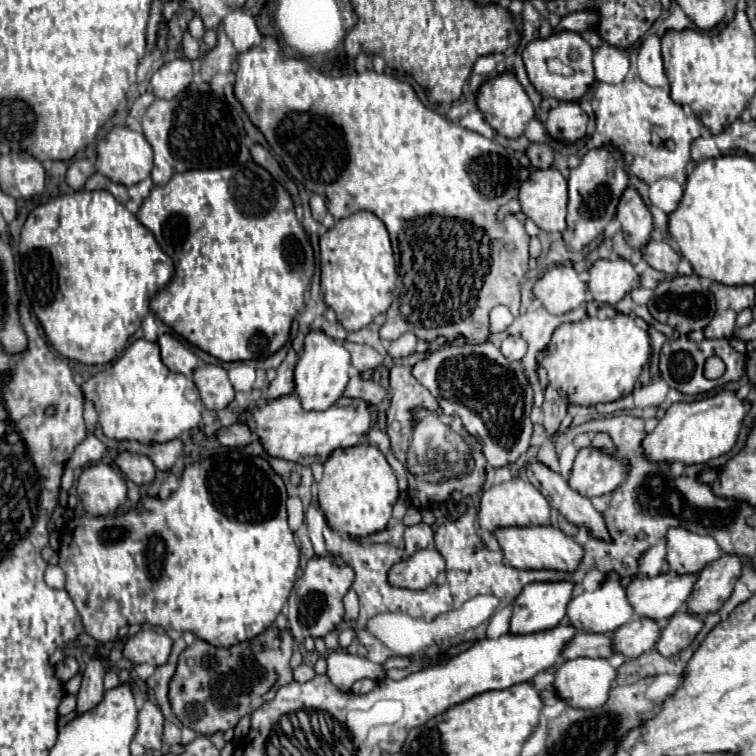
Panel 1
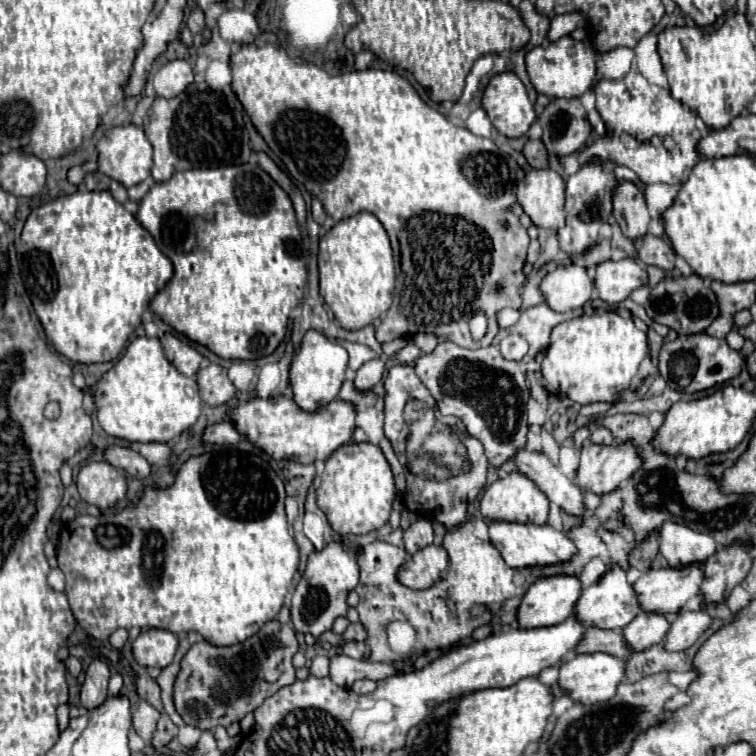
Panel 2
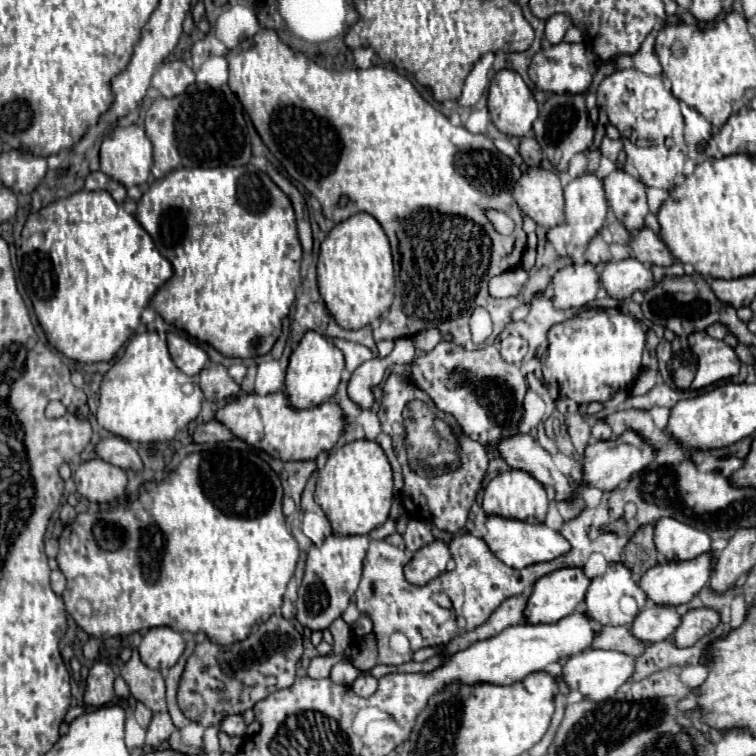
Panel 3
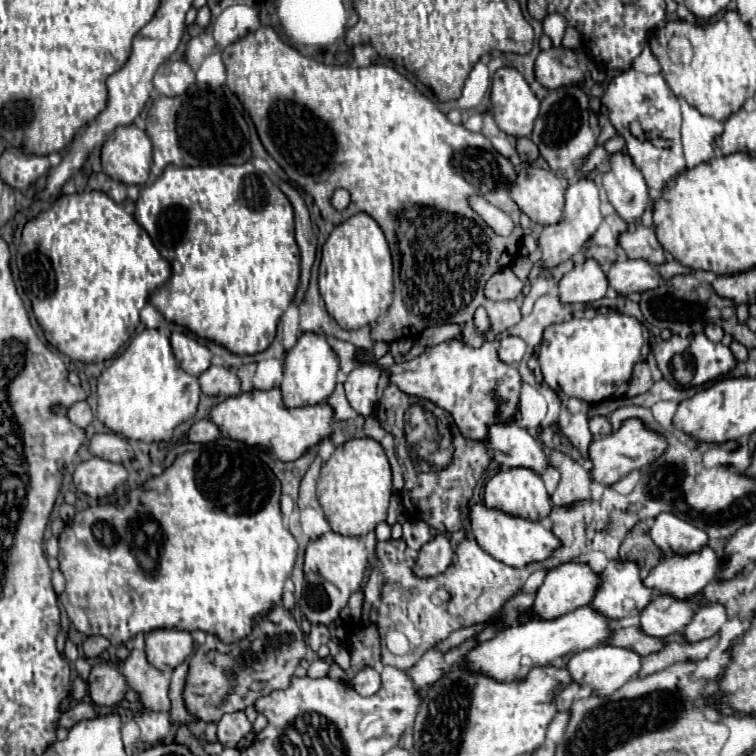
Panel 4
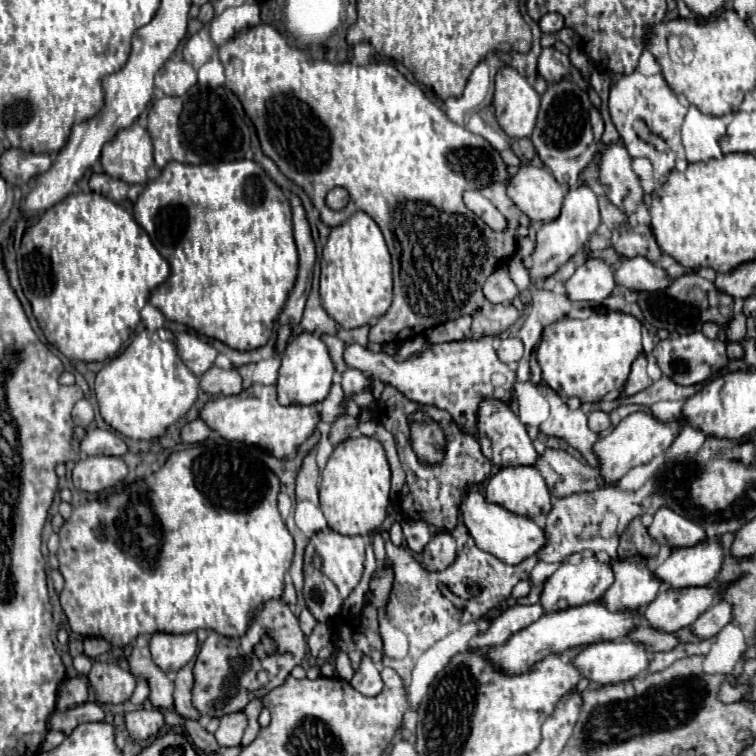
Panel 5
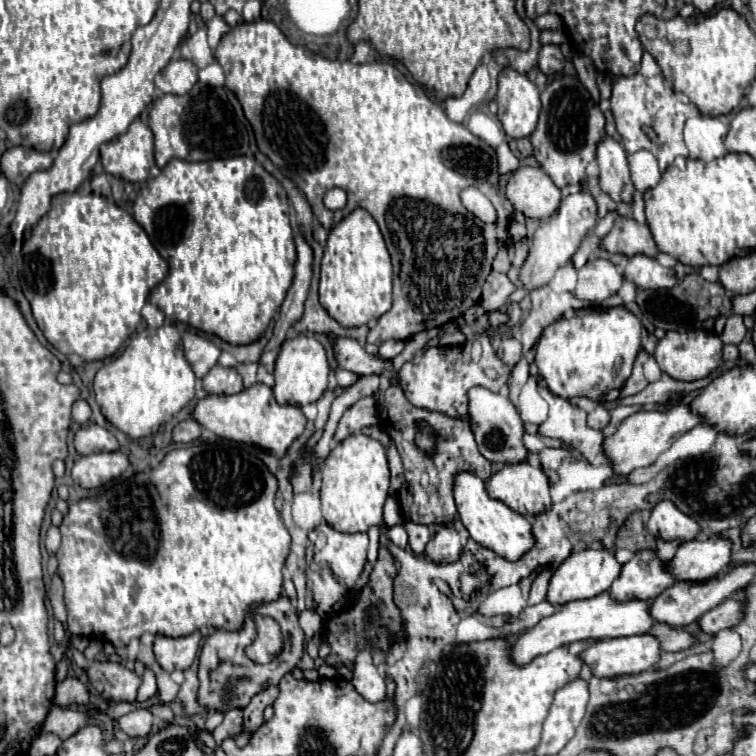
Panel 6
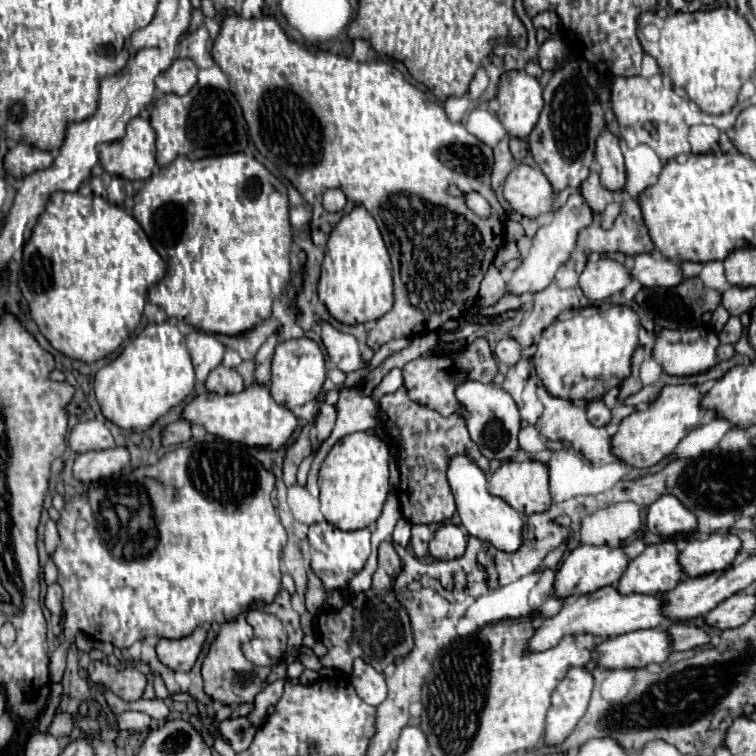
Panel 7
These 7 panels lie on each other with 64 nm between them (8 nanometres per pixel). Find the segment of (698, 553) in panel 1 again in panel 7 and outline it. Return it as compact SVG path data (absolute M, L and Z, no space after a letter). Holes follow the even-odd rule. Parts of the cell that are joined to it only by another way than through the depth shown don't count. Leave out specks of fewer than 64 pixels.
M660 496L650 508L646 516L646 528L652 534L672 538L676 534L690 534L698 526L696 516L674 496Z

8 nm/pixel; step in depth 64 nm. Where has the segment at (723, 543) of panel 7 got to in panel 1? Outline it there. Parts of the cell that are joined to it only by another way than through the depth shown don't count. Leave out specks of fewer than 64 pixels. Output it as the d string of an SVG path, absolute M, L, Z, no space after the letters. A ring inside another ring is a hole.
M668 572L668 574L660 574L654 578L648 576L636 576L626 588L628 588L628 600L632 600L632 608L638 616L650 618L650 620L666 620L670 618L676 610L680 610L686 602L686 598L690 596L692 588L694 588L696 576L694 574L684 574L678 576L676 572Z

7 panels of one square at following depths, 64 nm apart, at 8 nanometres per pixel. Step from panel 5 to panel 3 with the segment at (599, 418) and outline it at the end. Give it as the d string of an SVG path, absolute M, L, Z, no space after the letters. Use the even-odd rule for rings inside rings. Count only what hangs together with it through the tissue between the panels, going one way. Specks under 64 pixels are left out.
M594 420L592 422L592 438L594 440L610 440L612 430L604 420Z

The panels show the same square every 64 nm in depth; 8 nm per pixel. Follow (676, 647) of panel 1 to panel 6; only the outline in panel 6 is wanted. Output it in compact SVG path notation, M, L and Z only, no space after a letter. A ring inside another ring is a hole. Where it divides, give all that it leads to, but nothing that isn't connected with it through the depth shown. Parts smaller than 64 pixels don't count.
M728 598L728 600L722 600L710 612L706 612L704 616L700 616L698 626L702 628L702 632L714 636L724 628L736 626L742 620L742 616L744 616L744 602L738 598Z

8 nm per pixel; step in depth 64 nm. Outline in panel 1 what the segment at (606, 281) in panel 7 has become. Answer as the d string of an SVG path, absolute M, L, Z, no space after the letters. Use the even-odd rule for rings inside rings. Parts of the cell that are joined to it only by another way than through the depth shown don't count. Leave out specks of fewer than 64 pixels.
M554 266L534 284L532 294L550 314L566 314L584 302L586 282L572 266Z

